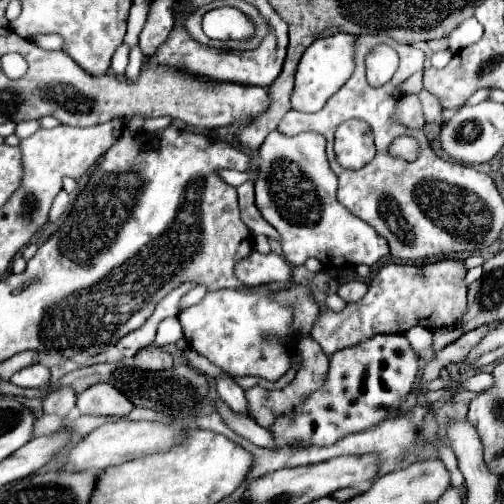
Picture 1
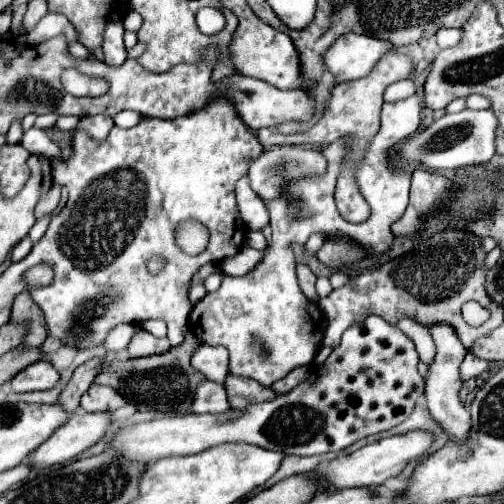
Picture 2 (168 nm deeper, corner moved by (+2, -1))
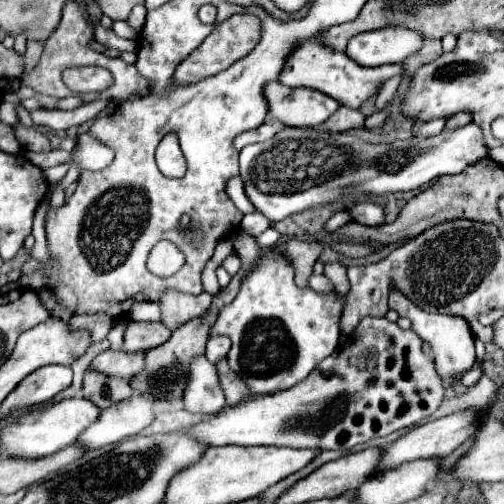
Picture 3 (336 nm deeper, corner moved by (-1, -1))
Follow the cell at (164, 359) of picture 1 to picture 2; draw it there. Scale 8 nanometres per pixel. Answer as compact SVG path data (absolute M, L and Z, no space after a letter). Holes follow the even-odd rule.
M138 331L130 345L128 345L128 355L138 359L138 357L148 357L148 355L162 355L170 349L170 341L164 339L156 339L154 335L150 335L148 331Z

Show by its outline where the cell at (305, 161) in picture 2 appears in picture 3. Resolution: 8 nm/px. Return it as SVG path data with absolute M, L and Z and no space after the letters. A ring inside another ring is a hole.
M475 123L465 125L457 131L443 131L431 139L407 139L393 143L369 143L351 133L329 133L323 127L285 127L271 139L241 149L241 177L245 183L245 193L259 213L269 221L281 221L289 215L303 213L307 209L317 209L335 201L341 201L345 195L389 195L397 191L415 191L421 185L441 177L461 173L467 165L477 163L487 157L487 147L483 143L481 129Z

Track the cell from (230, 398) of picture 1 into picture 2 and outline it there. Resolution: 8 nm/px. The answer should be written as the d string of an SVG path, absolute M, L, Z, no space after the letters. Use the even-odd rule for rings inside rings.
M198 345L192 353L192 367L196 367L196 371L200 371L206 379L224 385L228 375L228 351L224 347Z

